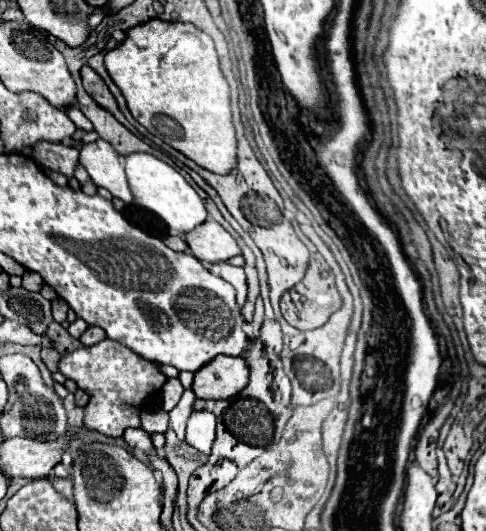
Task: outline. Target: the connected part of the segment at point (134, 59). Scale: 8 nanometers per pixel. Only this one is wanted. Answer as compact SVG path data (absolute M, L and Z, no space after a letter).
M150 20L146 24L134 26L126 32L126 40L112 52L106 54L106 68L122 90L132 116L154 136L182 152L186 158L194 160L198 166L214 172L226 174L232 172L236 164L236 130L232 124L230 110L230 86L220 70L214 42L194 24L182 22L162 22Z

